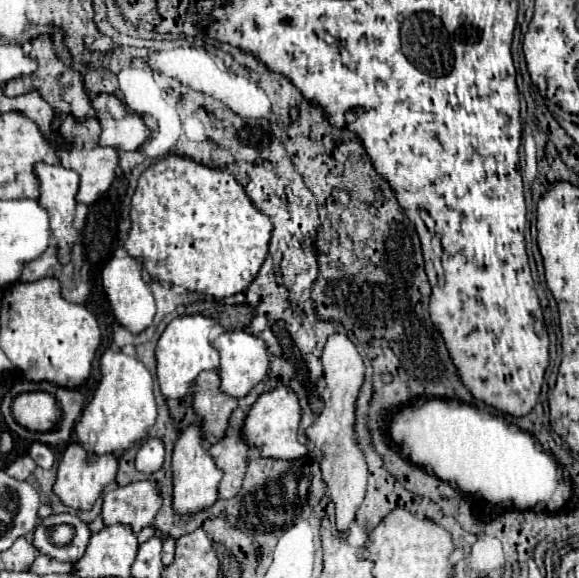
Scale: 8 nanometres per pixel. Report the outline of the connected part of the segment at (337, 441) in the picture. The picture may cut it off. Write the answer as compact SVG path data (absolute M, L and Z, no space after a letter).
M333 334L329 336L325 350L323 350L323 378L325 378L325 390L323 390L323 410L317 416L317 420L305 430L307 438L321 450L323 458L319 462L323 482L327 486L327 496L335 504L335 526L339 532L345 532L351 522L355 520L357 508L363 502L365 486L367 486L367 464L357 448L355 436L353 436L353 424L355 424L355 400L359 394L359 388L363 384L365 366L351 344L351 340L345 334Z

